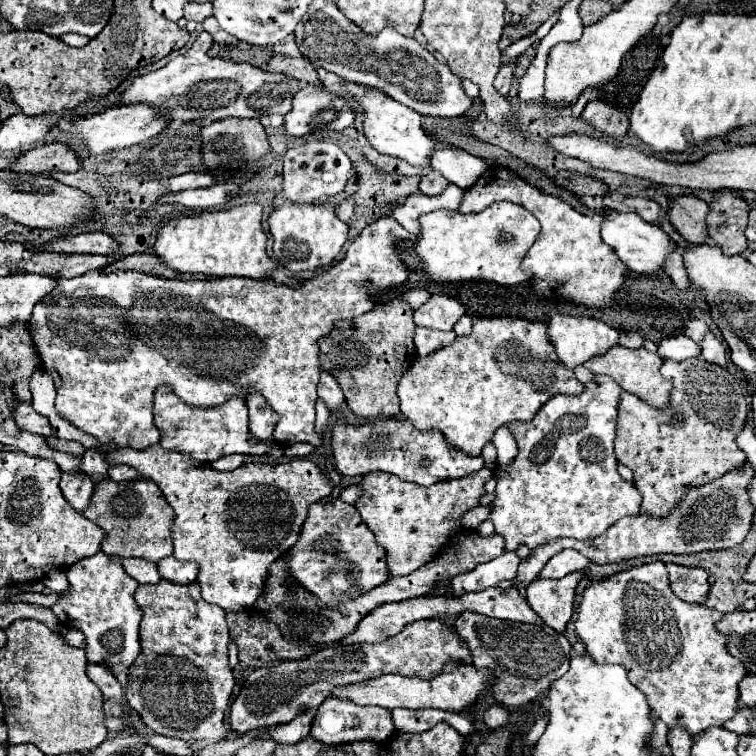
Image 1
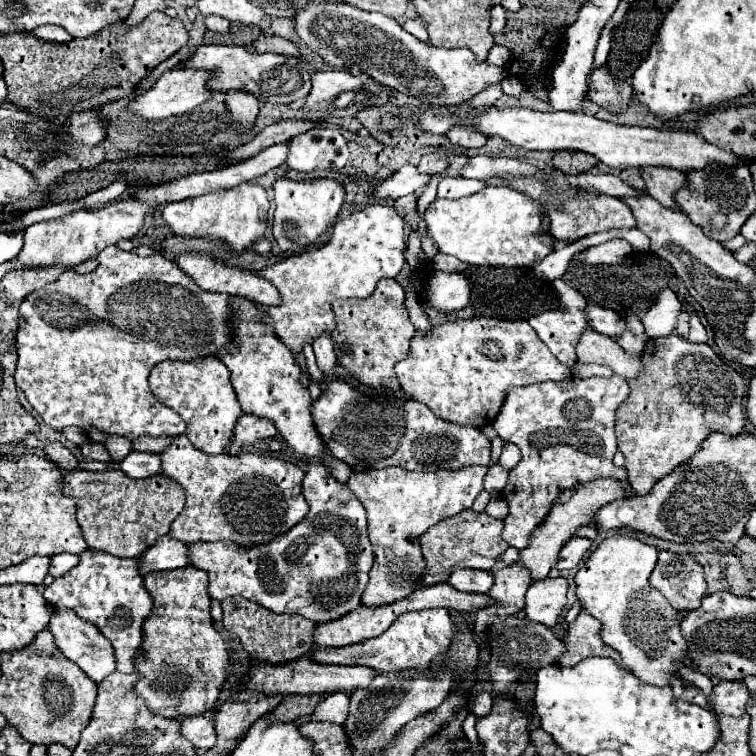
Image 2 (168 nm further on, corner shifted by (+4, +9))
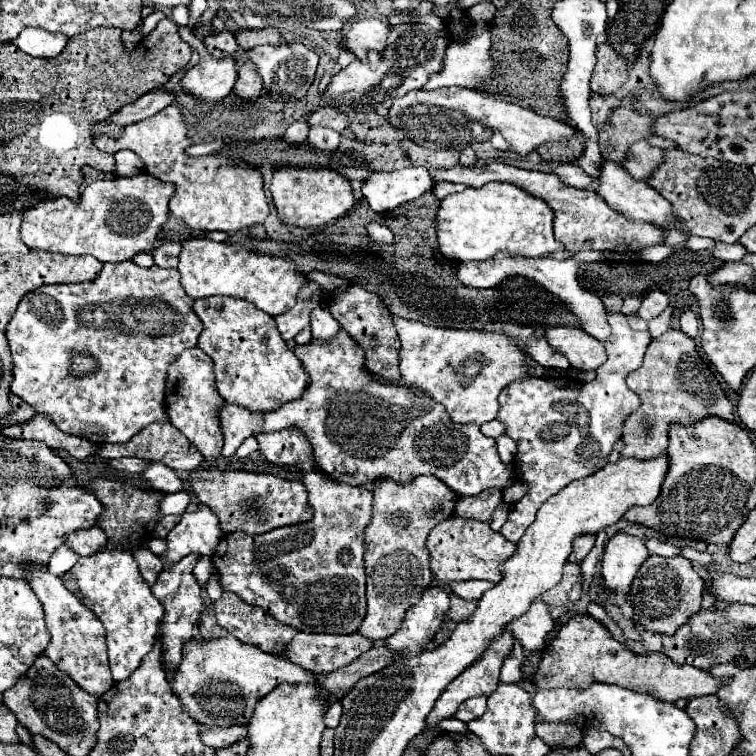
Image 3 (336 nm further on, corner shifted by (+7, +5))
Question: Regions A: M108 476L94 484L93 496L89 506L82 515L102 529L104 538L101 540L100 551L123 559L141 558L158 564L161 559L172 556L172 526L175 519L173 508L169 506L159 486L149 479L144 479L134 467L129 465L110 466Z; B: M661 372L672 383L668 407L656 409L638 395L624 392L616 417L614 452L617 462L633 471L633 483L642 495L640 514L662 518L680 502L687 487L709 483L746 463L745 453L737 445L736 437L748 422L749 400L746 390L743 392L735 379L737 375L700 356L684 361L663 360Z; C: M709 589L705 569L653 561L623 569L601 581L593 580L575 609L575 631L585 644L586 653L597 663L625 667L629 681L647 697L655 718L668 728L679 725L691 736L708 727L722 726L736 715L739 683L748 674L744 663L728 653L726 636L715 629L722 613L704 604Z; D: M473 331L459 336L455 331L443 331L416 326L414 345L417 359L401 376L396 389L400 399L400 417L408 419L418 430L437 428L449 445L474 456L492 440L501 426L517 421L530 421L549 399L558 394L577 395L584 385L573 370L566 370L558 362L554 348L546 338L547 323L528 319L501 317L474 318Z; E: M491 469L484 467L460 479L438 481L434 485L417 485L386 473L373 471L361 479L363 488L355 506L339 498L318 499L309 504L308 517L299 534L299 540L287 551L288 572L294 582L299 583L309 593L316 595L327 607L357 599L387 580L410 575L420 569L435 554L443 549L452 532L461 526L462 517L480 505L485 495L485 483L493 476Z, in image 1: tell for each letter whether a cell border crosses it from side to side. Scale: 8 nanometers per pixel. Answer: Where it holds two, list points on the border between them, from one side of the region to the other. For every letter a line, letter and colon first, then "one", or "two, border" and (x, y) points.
A: two, border (108, 476), (114, 480), (141, 478)
B: one
C: two, border (666, 565), (669, 589), (678, 598), (686, 602), (703, 604)
D: two, border (456, 336), (449, 344), (441, 346), (423, 356), (418, 356)
E: two, border (355, 506), (360, 518), (372, 533), (375, 542), (384, 551), (386, 569), (390, 578)

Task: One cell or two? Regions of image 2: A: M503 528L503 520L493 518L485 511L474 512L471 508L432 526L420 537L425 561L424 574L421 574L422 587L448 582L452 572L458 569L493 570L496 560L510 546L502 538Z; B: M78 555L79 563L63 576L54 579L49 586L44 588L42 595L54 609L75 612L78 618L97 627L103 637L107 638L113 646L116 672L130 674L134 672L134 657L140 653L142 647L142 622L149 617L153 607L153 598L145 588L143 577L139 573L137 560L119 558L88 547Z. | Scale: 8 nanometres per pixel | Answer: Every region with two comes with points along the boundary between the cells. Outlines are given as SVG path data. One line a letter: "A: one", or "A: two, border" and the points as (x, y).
A: one
B: one

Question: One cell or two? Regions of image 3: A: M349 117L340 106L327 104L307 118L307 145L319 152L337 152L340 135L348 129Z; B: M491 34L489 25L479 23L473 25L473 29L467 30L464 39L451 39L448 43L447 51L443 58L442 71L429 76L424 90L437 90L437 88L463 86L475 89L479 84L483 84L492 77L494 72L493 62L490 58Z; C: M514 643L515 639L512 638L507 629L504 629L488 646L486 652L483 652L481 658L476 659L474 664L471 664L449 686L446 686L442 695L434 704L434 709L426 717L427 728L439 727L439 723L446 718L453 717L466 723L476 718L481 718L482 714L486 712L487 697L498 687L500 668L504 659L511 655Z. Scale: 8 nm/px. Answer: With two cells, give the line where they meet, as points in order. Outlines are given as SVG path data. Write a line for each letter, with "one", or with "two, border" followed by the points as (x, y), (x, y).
A: two, border (309, 127), (315, 124), (325, 125), (336, 129), (340, 133)
B: one
C: two, border (487, 696), (475, 695), (466, 699), (455, 710), (453, 716)

